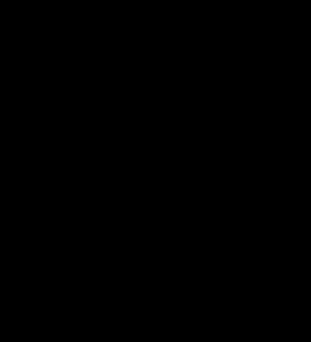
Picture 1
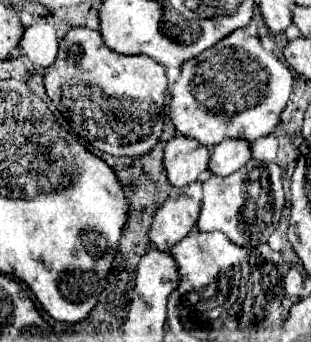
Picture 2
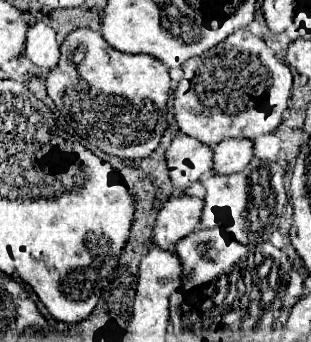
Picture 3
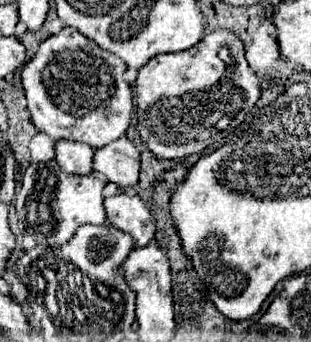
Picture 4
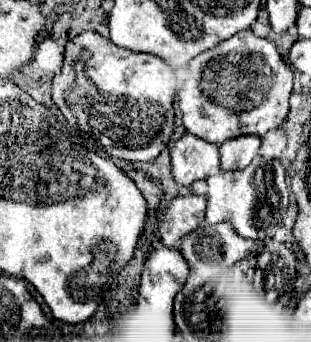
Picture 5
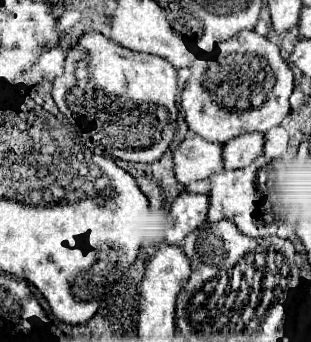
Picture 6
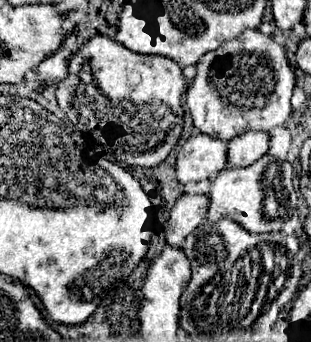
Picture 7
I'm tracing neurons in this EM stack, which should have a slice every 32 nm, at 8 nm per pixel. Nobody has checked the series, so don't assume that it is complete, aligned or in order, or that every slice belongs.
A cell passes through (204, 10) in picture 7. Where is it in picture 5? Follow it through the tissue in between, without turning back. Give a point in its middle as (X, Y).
(182, 3)

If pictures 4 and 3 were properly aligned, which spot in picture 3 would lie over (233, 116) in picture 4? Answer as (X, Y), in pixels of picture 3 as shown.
(75, 117)

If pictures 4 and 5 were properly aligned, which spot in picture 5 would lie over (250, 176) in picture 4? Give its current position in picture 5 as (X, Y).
(62, 178)

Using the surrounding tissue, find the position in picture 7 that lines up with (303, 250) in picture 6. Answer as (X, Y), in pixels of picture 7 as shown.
(305, 247)

